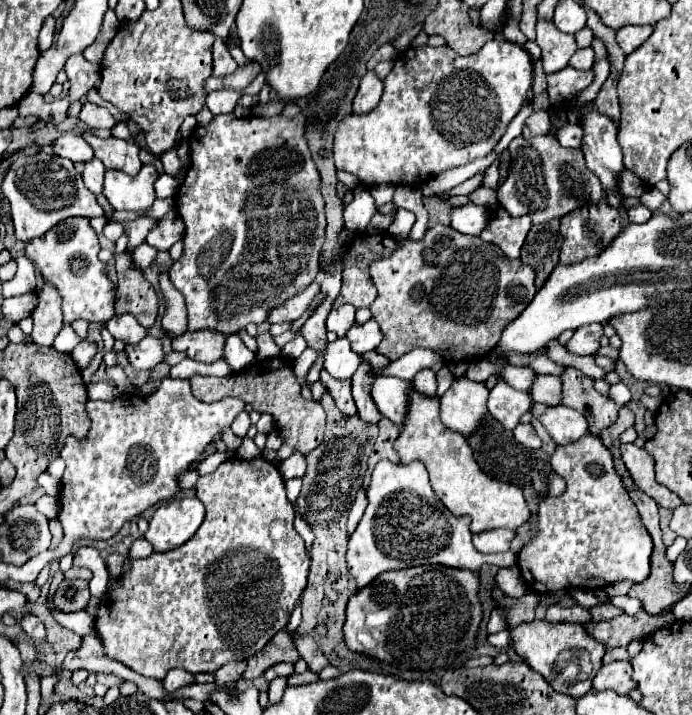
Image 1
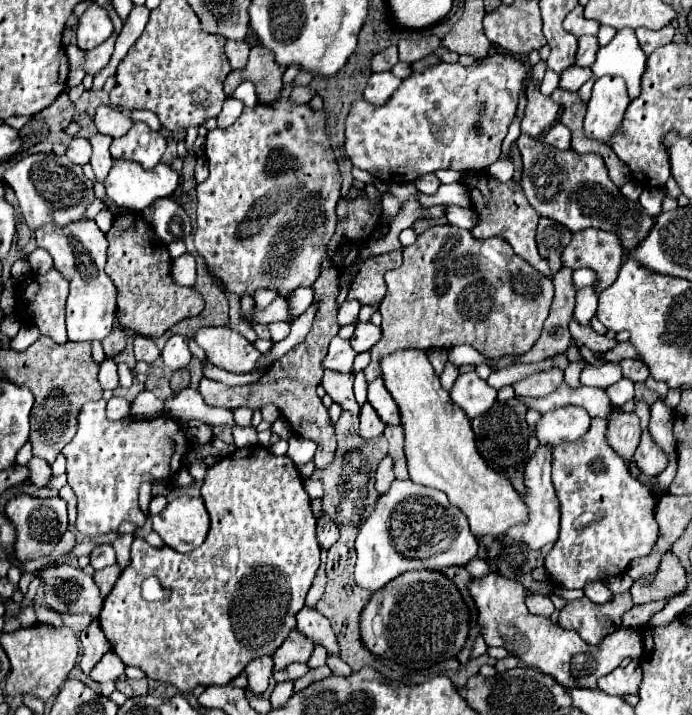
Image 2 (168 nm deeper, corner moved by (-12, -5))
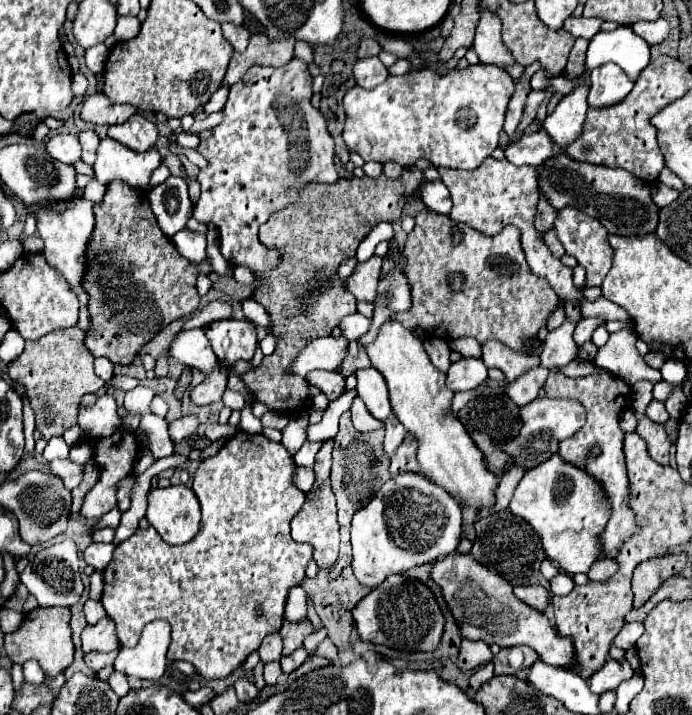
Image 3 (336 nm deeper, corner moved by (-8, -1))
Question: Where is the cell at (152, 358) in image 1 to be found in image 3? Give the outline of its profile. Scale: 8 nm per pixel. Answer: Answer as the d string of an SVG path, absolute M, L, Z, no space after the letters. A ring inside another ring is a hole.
M202 329L180 331L170 345L170 357L190 369L202 371L204 375L208 375L218 365L218 357Z

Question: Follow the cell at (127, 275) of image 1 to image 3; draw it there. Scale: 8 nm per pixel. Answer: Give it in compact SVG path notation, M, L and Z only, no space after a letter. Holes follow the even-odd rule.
M110 181L106 185L106 193L98 205L94 205L94 231L86 249L86 271L82 285L88 289L88 315L90 329L86 331L86 347L94 357L106 357L114 365L130 365L140 349L154 339L168 323L190 315L198 309L200 297L196 293L196 279L200 273L210 275L212 263L204 259L204 269L200 263L192 263L182 257L172 243L172 239L164 237L158 227L158 221L150 209L150 203L140 189L132 189L124 181Z

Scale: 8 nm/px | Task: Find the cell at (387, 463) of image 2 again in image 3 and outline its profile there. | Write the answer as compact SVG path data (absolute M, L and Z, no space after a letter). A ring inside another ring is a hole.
M390 415L390 417L384 421L384 425L386 425L384 451L386 451L388 455L392 455L392 453L398 449L398 445L402 443L402 439L406 437L406 429L402 427L402 423L400 423L394 415Z

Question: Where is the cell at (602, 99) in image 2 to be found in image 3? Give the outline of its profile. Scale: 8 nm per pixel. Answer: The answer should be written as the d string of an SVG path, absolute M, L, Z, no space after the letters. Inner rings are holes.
M614 63L602 65L590 73L592 87L588 93L590 107L610 107L620 103L634 87L628 75Z

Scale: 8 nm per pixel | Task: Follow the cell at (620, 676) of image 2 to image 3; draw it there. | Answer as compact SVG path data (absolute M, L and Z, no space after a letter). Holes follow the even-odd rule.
M606 659L606 663L590 677L590 689L594 693L604 693L604 691L614 691L622 681L632 677L632 667L626 661L614 661Z

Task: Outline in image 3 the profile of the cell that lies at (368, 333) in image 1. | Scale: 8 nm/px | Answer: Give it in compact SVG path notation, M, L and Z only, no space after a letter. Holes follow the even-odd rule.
M352 313L348 317L344 317L340 321L340 329L342 329L342 335L352 341L352 339L360 339L368 329L370 329L370 319L360 315L360 313Z

